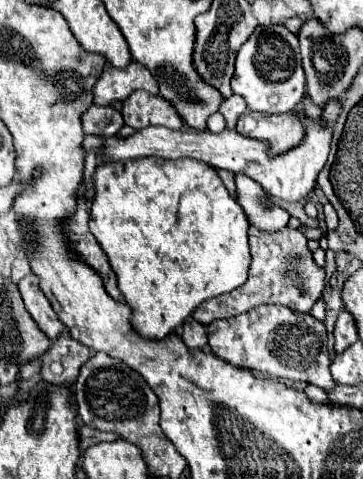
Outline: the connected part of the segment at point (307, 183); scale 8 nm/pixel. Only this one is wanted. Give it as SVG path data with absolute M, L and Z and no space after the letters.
M330 101L330 105L324 107L324 119L326 127L322 129L316 121L302 117L306 121L306 141L298 145L298 149L292 149L292 153L282 153L282 157L270 157L266 155L266 147L250 137L240 135L238 131L220 131L220 133L196 133L196 131L172 131L166 127L146 127L136 131L128 139L118 137L86 137L84 149L94 153L104 153L106 161L124 161L124 159L138 159L138 157L164 157L164 159L180 159L180 157L192 157L206 161L208 165L216 169L226 169L232 173L250 173L250 177L256 177L264 189L286 203L304 201L306 195L316 187L316 177L322 171L328 151L330 151L330 139L332 139L332 127L340 113L342 103Z

